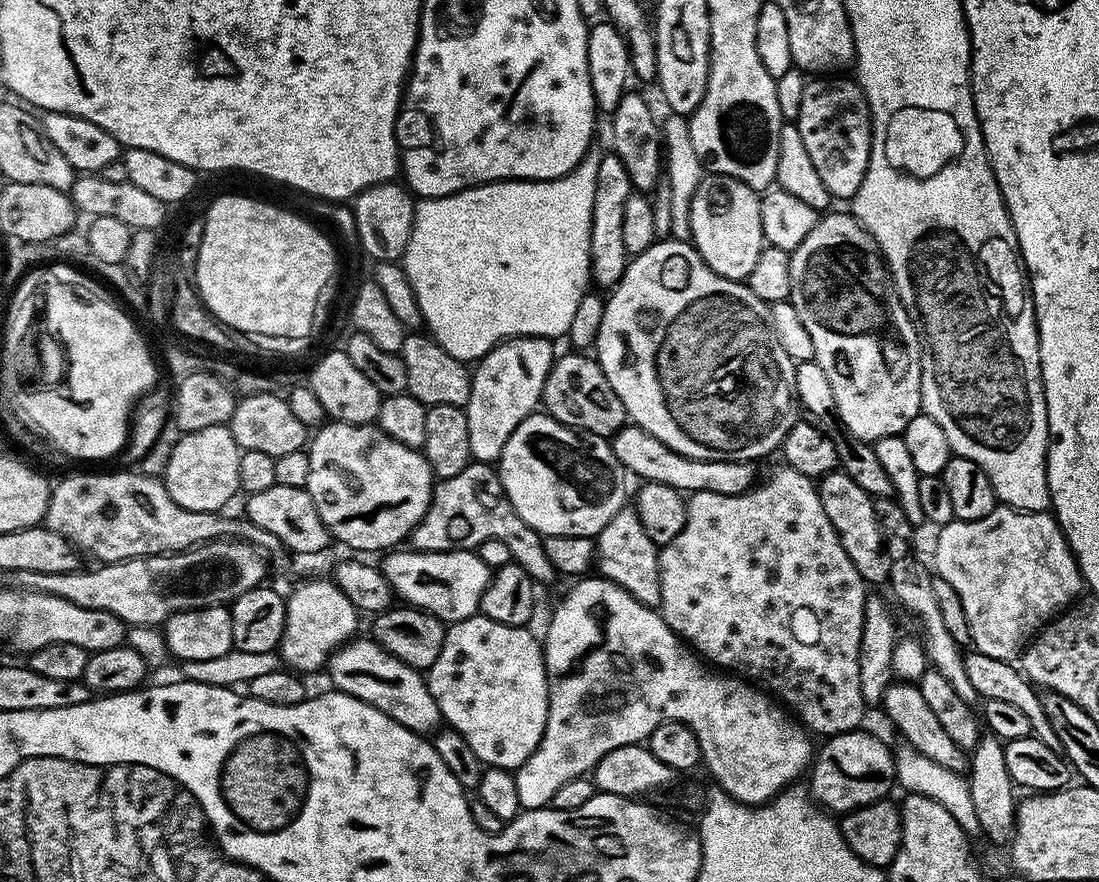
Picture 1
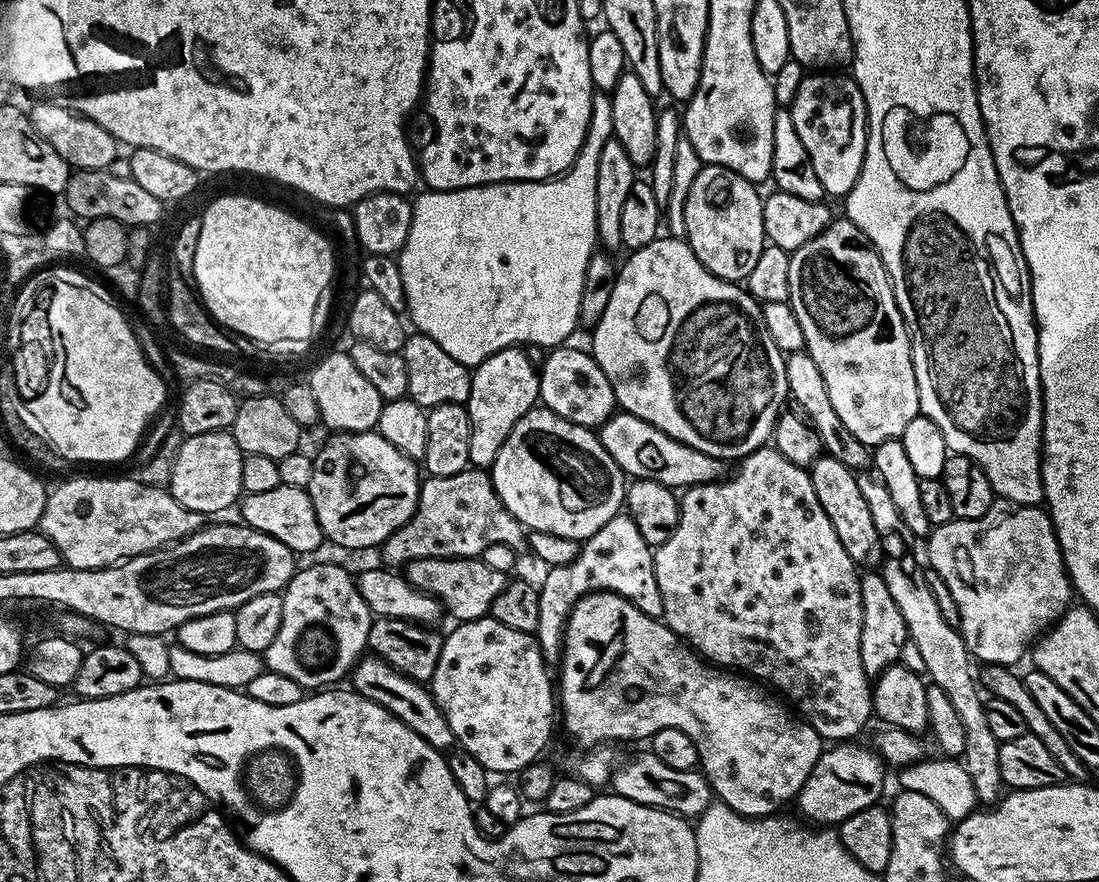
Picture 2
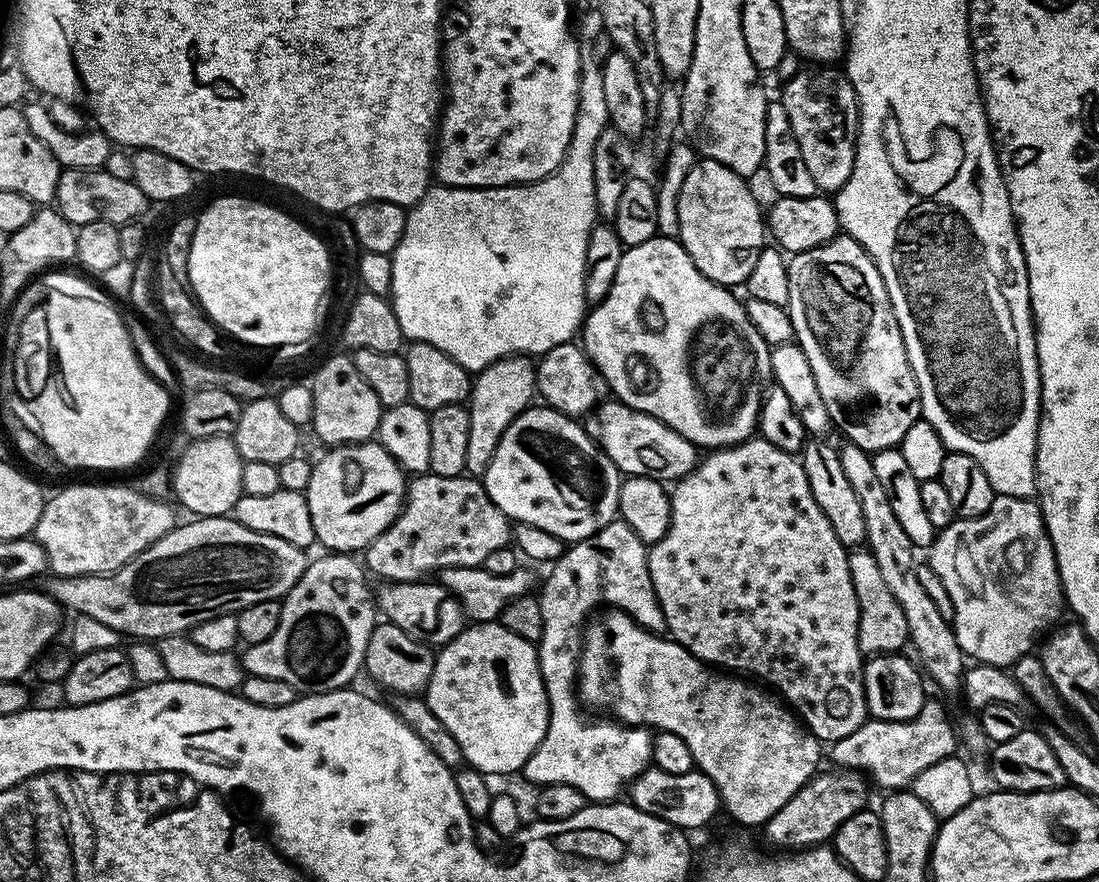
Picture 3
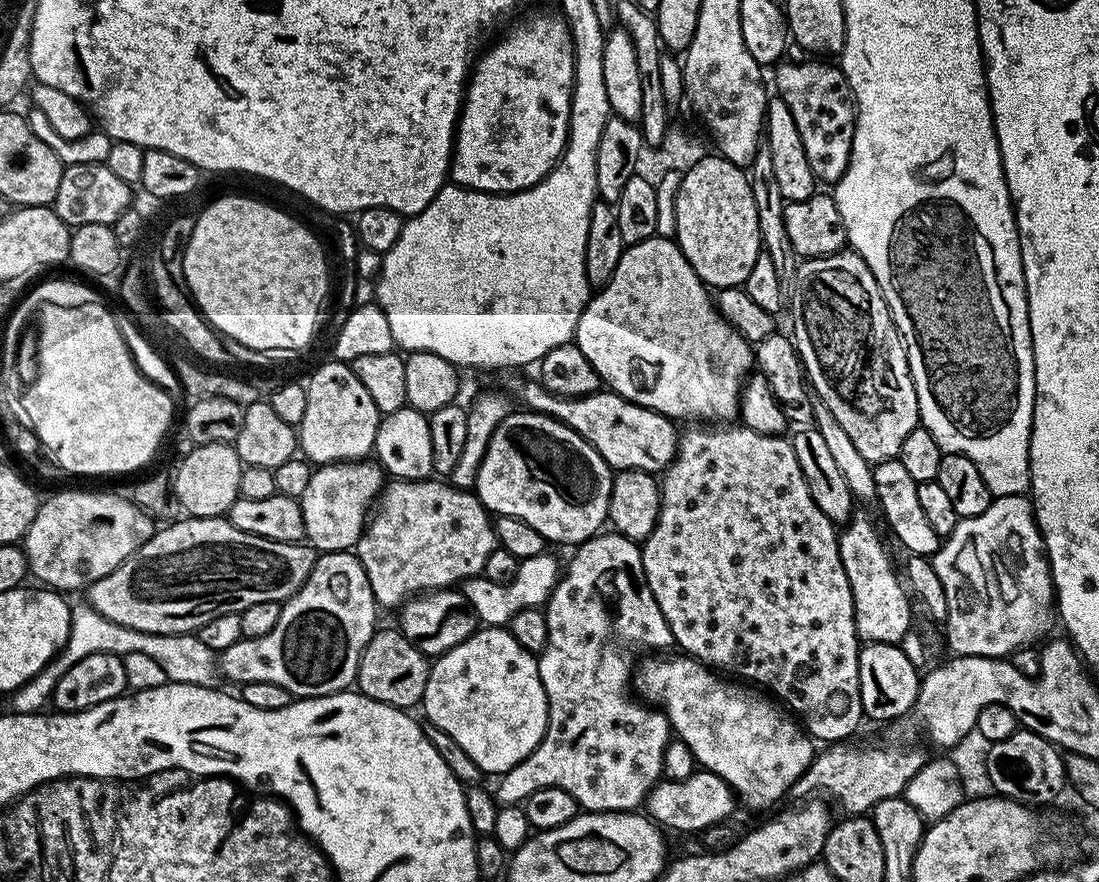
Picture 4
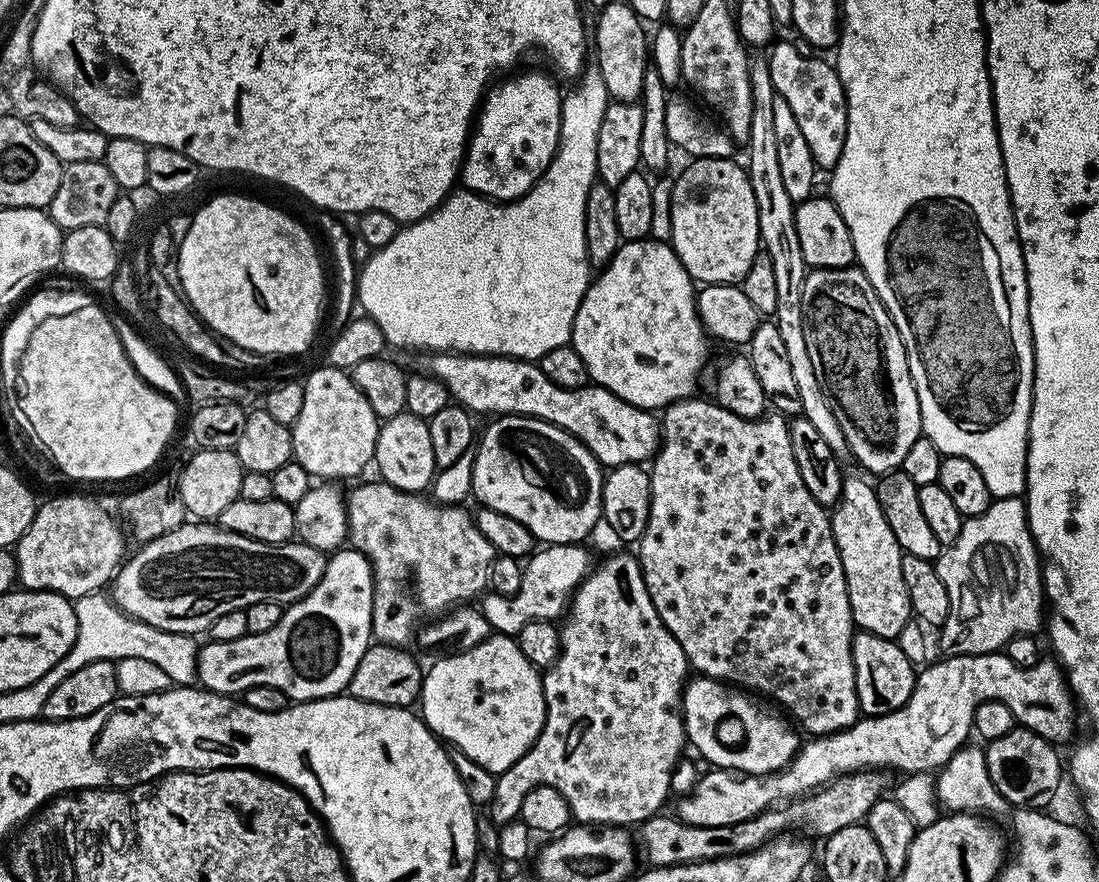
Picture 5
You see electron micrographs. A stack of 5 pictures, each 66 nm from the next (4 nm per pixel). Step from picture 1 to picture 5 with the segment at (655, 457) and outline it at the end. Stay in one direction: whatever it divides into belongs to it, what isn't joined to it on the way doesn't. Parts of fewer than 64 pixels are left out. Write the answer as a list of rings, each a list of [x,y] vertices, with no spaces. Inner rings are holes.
[[[429,351],[421,356],[424,357],[419,371],[438,378],[446,386],[449,397],[469,412],[537,416],[539,420],[565,428],[575,440],[582,441],[601,466],[643,465],[655,457],[660,446],[661,421],[657,417],[655,420],[649,409],[634,406],[599,386],[558,386],[542,374],[539,363],[516,360],[513,356],[474,356],[462,352]]]

